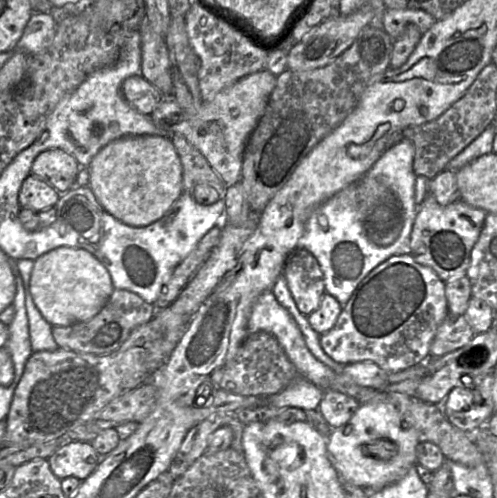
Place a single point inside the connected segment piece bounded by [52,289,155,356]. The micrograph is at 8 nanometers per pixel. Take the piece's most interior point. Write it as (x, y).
(124, 311)

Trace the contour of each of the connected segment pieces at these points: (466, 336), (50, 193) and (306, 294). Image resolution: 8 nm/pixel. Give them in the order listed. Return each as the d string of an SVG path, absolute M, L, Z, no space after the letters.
M465 315L448 316L439 325L429 349L429 356L441 357L470 342L474 332Z
M30 174L21 186L18 201L21 208L29 208L36 212L55 207L61 194L49 183Z
M297 248L288 257L283 275L299 312L309 316L325 294L324 277L317 259L308 250Z

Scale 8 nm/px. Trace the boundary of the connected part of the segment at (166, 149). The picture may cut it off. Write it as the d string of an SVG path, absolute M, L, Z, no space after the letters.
M140 135L114 140L102 148L88 167L89 188L102 208L120 222L145 227L162 218L183 192L182 164L168 136Z

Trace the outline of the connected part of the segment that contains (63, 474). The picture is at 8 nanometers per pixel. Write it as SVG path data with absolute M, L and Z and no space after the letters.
M72 441L57 449L47 460L59 479L76 477L83 481L96 469L101 456L90 442Z

